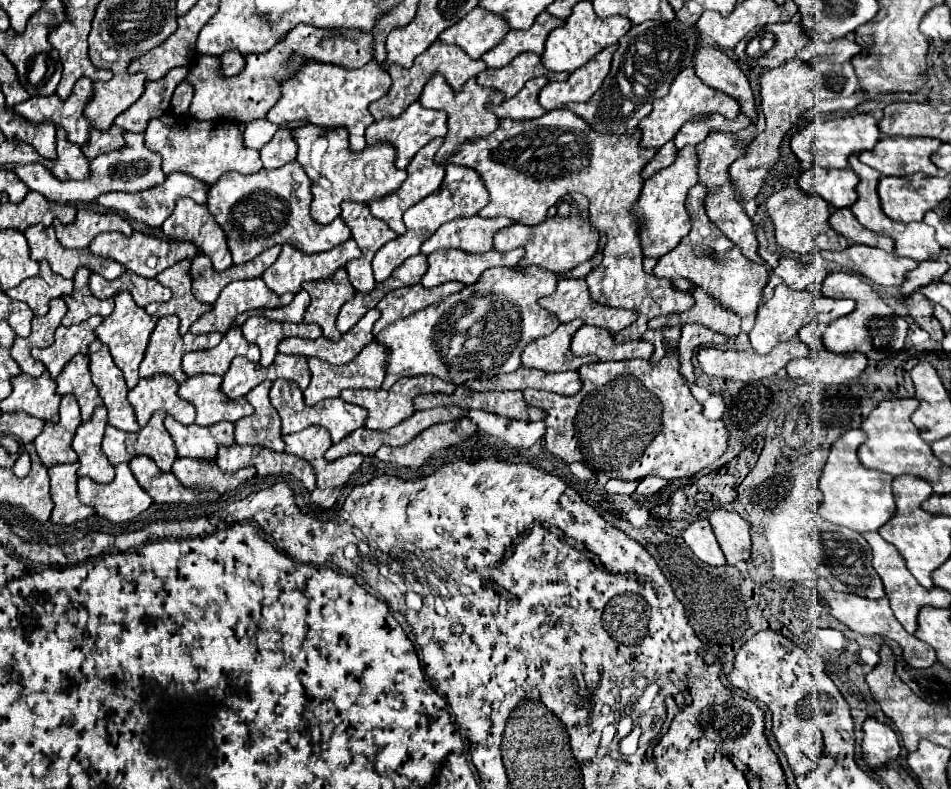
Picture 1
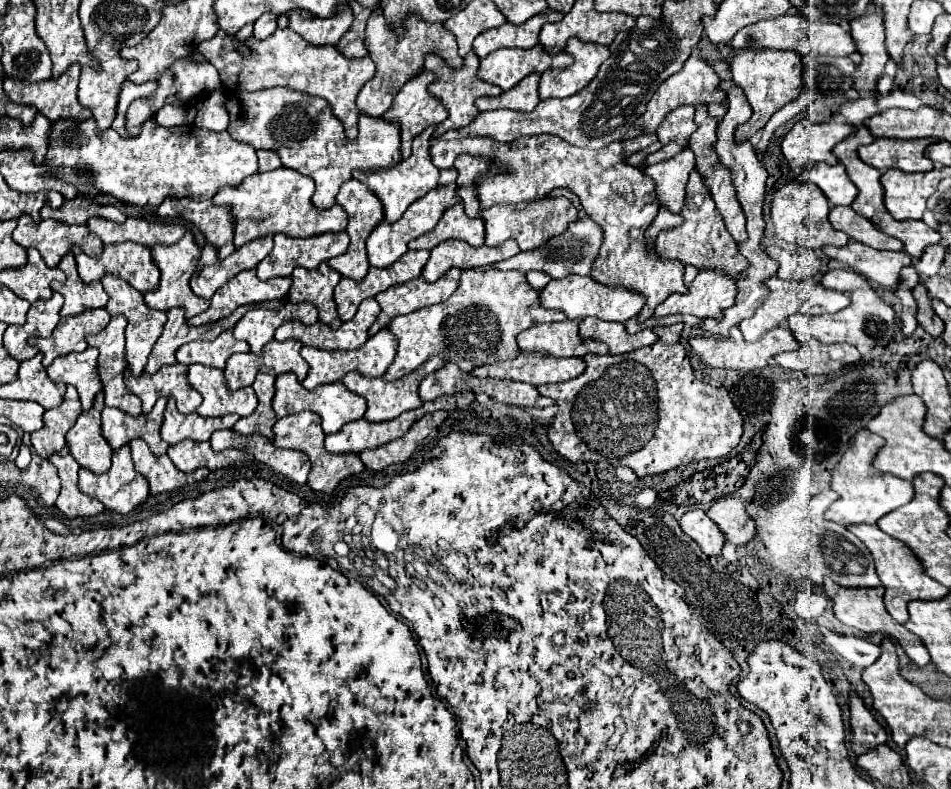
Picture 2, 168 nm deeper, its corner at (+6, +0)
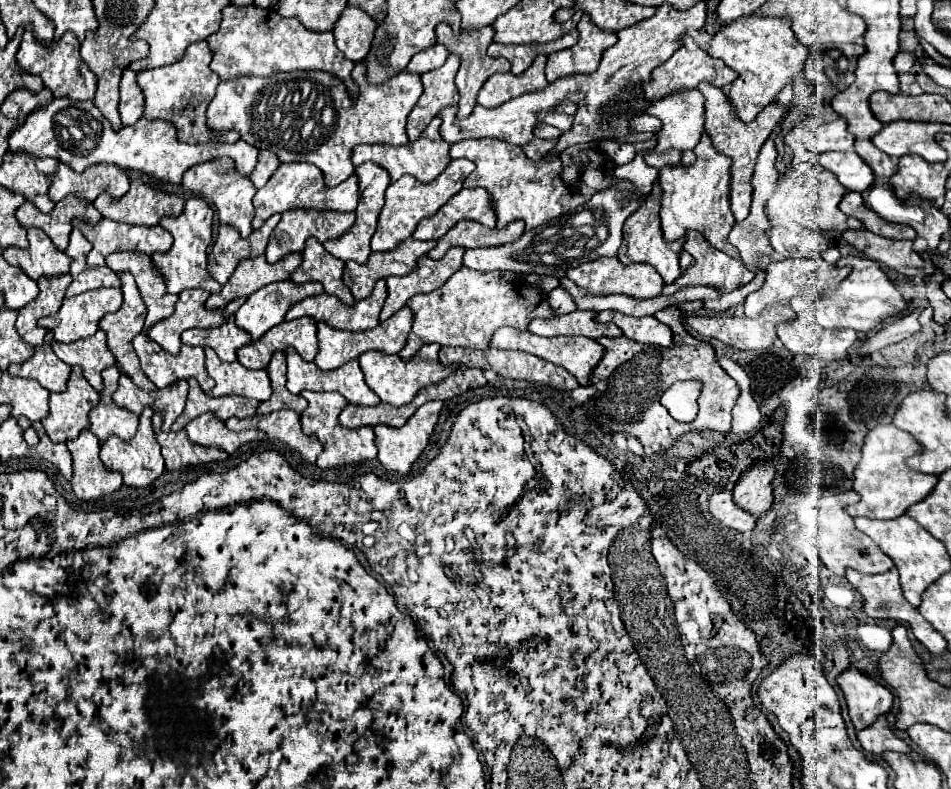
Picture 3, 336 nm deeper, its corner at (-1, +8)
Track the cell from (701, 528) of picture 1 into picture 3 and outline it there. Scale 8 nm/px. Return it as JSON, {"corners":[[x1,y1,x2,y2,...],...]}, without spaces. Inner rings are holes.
{"corners":[[719,491,709,497,709,513,723,527,729,527,729,529,735,529,741,533,751,531,755,527,755,517,737,509,731,501,729,491]]}

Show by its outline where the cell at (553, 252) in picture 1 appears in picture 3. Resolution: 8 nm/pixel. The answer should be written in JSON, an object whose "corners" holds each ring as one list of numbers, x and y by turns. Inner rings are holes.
{"corners":[[465,139,459,143,453,143,450,147,451,159,465,158,475,163,475,171,465,179,463,187,483,187,489,193,493,211,497,215,497,229,507,227,511,221,525,221,525,229,531,231,551,219,561,217,563,213,572,212,570,207,573,191,569,193,569,187,559,179,553,177,553,173,561,173,561,161,531,161,521,147,509,145,505,141,497,139]]}

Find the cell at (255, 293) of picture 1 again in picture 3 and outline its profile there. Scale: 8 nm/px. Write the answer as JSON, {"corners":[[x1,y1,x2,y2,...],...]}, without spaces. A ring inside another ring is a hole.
{"corners":[[301,253,297,257,285,257,277,261,277,265,269,265,265,257,255,257,255,259,245,259,237,265,229,281,223,285,221,293,211,295,205,301,205,309,223,309,227,303,235,301,237,297,247,297,255,293,259,287,285,281,291,277,291,273,301,265]]}

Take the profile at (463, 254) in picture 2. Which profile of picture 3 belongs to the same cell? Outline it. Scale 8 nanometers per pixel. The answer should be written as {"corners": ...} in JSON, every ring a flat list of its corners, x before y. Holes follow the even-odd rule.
{"corners":[[459,221,455,227,451,227,439,241,437,247,427,253,427,257,439,261,451,247,463,247,463,249,473,249,473,247,499,247,505,243,513,243,521,239,525,231,523,221,513,221,505,229,485,229,477,221]]}

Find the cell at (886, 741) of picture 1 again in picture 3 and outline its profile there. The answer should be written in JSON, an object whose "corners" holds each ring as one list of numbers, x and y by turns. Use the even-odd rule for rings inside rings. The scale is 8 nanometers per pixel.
{"corners":[[853,667,841,673,837,677,837,683,847,699,849,717,855,725,855,731,871,727,881,715,891,709,893,693]]}

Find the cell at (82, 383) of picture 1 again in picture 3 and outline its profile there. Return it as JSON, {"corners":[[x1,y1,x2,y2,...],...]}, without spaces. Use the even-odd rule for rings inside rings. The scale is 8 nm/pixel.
{"corners":[[97,331,93,337,85,341,73,341,73,345,57,345,53,343,55,355,71,367,81,367,83,377,95,391,103,389,101,371,115,365,115,357,107,349,105,333]]}

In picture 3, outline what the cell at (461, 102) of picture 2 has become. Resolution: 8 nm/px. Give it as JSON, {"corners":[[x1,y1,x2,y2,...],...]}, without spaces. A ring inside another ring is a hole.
{"corners":[[441,23,441,25,435,29,435,33,437,33,437,43,439,43,439,45,443,45,449,53,461,57,461,67,459,67,457,79,455,79,455,85,457,85,459,95,461,95,457,117,459,117,459,119,465,119,465,117,471,115,473,107,477,105,477,93,479,93,479,89,483,87,483,83,485,83,491,75,495,75,495,73,509,72,511,64,509,61,505,61,505,59,491,59,491,57,487,55,487,45,491,45,491,41,493,41,493,27,481,27,481,29,473,31,473,33,461,33,461,37,457,37,457,35,453,35,453,31,449,29,449,25]]}

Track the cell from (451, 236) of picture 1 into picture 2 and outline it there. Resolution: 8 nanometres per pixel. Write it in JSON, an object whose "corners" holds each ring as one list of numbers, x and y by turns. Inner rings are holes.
{"corners":[[458,203,442,215,438,225,430,233,424,233,422,237,412,239,408,247,430,251,446,239,464,239,472,247,480,247,480,245,484,245,484,221,480,217,470,219,464,213,464,205]]}

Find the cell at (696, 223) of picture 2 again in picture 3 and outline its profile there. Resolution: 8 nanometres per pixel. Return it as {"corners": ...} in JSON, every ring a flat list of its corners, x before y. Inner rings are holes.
{"corners":[[707,133,701,135,699,145,695,147,697,161,693,167,665,167,659,173,659,183,663,187,663,207,661,207,661,227,665,241,677,241,685,237,689,229,699,231,715,249,727,253,729,257,739,257,737,247,733,247,727,241,727,235,731,233,735,219,729,209,729,157,717,153,711,145,711,139]]}

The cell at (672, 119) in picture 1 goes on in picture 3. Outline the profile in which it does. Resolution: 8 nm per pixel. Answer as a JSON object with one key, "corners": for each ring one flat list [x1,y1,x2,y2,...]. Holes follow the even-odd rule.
{"corners":[[685,37,683,39,683,47,677,49,673,53,673,57,669,61,665,61,663,65,659,65,657,69,653,69,653,81,649,85,645,85,645,95,651,103,671,95,671,93,677,93,677,91,683,91,683,89,697,89,697,85,701,81,707,81,715,87,723,87,723,85,729,85,737,79,737,73,733,69,729,69,723,61,711,57,707,51,703,51,695,41,693,37]]}

